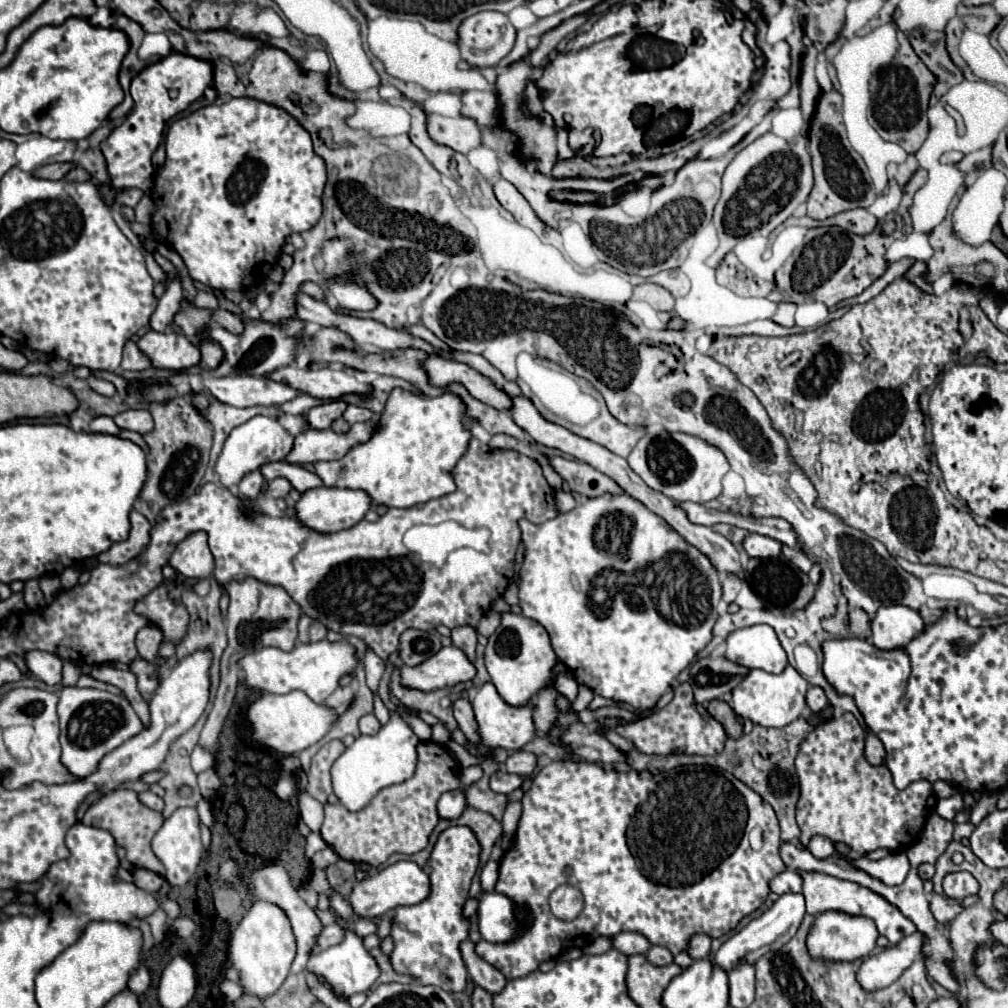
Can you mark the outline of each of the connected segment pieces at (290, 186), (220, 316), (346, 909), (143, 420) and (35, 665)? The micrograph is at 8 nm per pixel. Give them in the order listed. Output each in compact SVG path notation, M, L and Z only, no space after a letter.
M231 99L229 103L223 103L223 105L203 107L187 117L177 119L169 127L167 137L165 137L165 149L167 149L167 159L155 177L155 187L151 193L151 199L155 203L155 211L151 217L151 229L157 231L159 225L165 225L165 231L157 233L159 241L171 245L181 255L193 281L209 285L211 289L217 289L217 291L241 289L241 291L245 291L253 283L263 281L269 275L269 271L275 267L281 247L285 245L285 239L293 233L303 233L303 231L313 229L321 217L321 197L323 197L323 187L325 187L325 179L327 179L325 163L313 153L309 133L305 129L301 129L301 125L297 125L297 121L293 121L293 117L289 117L283 109L277 109L275 105L267 105L267 103L253 101L253 99Z
M217 309L213 313L213 321L217 321L221 327L225 327L229 333L233 335L241 335L245 331L245 325L241 323L239 315L235 313L229 313L229 311L223 311L223 309Z
M333 891L333 895L329 897L329 905L331 905L341 917L345 917L345 919L349 919L351 913L353 913L353 907L349 905L347 897L341 895L341 893L337 893L337 891Z
M123 411L115 417L115 425L141 435L147 435L153 431L153 419L147 411Z
M29 651L27 667L37 679L45 681L47 685L57 685L63 679L63 661L57 655L45 651Z

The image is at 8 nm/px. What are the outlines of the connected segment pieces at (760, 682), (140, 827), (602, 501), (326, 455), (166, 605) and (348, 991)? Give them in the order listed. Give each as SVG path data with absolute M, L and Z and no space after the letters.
M787 665L783 673L773 675L765 673L761 669L751 669L747 677L733 689L733 699L731 699L731 709L741 717L749 719L755 725L765 725L765 727L785 727L797 717L801 717L805 709L805 693L807 693L809 683L791 667Z
M115 789L113 793L107 793L103 795L95 805L91 805L83 817L83 823L85 825L91 825L91 827L99 827L99 829L105 829L113 835L117 847L123 847L125 853L127 853L127 861L135 867L141 867L141 869L149 869L157 875L165 875L165 867L161 865L161 861L157 861L157 857L153 855L151 851L151 839L153 835L161 829L163 825L163 815L145 807L137 793L131 791L131 789Z
M621 495L621 497L593 497L583 503L579 503L575 509L567 513L559 513L555 519L549 519L541 525L533 525L525 519L519 521L521 527L521 541L525 545L525 557L523 565L519 569L519 607L521 615L533 619L541 627L547 629L551 637L551 645L557 653L557 659L571 671L575 681L579 685L589 687L595 695L615 699L621 703L631 705L633 709L651 709L655 707L657 699L671 687L673 679L691 665L691 661L697 657L697 653L711 641L711 627L713 621L717 621L717 605L721 601L721 585L717 579L717 571L713 569L711 561L699 551L693 549L667 521L657 517L655 513L649 513L641 501Z
M367 423L351 425L349 433L339 435L333 431L303 431L295 435L293 449L287 453L283 461L291 465L305 465L305 463L319 463L319 461L335 461L341 459L353 445L367 441L373 429Z
M159 585L151 595L135 605L135 611L155 623L165 633L165 639L177 643L185 635L189 615L185 613L185 607L181 603L173 603L167 597L167 589L169 585Z
M345 931L345 941L341 945L333 945L321 953L311 955L311 959L307 963L307 971L325 979L327 985L331 987L333 995L339 999L349 999L355 993L367 993L371 989L371 985L375 983L375 979L379 977L379 967L377 967L375 959L365 951L363 939L351 931Z

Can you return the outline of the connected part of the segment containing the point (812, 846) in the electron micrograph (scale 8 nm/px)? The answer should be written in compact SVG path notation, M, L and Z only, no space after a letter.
M821 835L813 837L813 839L809 841L807 849L813 853L813 857L815 857L815 859L827 859L827 857L835 855L833 841L831 841L831 839L827 839L827 837L821 837Z

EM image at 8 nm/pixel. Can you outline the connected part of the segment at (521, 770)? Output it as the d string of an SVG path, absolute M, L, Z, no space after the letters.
M515 751L505 761L505 771L521 775L521 777L531 777L535 769L537 769L537 755L527 751Z

